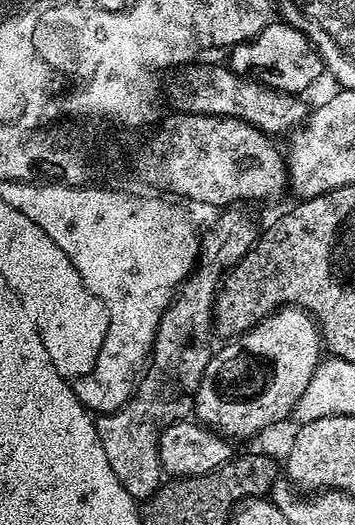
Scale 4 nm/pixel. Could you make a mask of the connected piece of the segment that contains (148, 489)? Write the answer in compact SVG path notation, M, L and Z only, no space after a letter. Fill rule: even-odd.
M228 206L222 209L216 215L219 217L212 222L211 229L205 234L202 233L199 241L199 259L165 310L157 328L155 345L151 347L145 371L138 377L134 392L117 411L94 417L97 438L101 438L105 458L109 458L109 466L113 474L117 474L117 482L121 482L125 490L129 490L129 494L136 502L148 500L159 489L164 479L165 473L159 457L161 434L165 434L165 430L176 424L178 420L188 419L195 411L195 395L201 386L205 366L209 366L213 355L211 340L213 341L215 327L215 295L219 292L219 285L223 283L223 278L228 271L234 268L237 262L241 262L243 255L259 238L260 225L255 225L254 218L243 208L246 207Z

